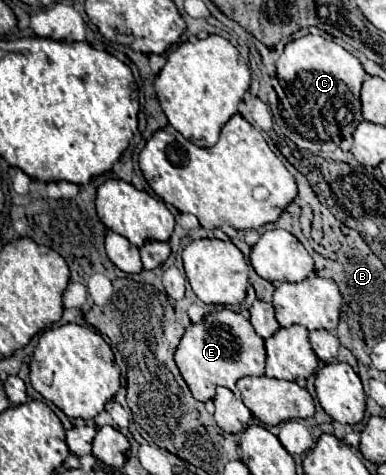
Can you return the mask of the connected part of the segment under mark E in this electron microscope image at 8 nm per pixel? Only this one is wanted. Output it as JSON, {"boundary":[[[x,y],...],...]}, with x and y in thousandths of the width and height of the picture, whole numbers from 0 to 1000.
{"boundary":[[[596,651],[539,659],[518,680],[497,680],[451,743],[451,760],[466,789],[487,806],[497,832],[513,844],[544,844],[565,811],[606,819],[611,802],[637,789],[684,789],[689,739],[684,714],[658,697],[653,680]]]}

